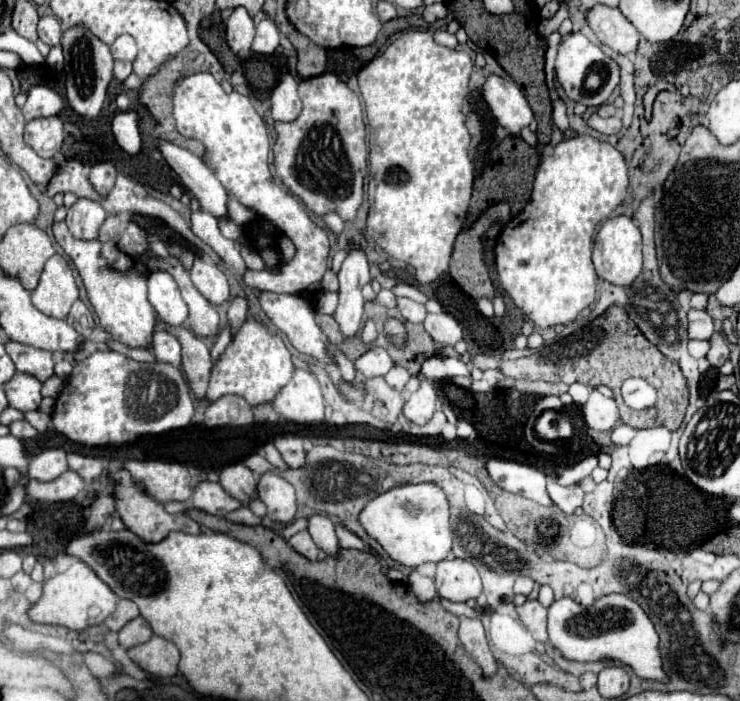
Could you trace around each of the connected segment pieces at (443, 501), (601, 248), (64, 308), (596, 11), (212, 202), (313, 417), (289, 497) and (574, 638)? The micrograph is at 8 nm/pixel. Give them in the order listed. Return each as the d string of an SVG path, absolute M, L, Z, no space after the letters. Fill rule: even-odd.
M401 484L369 500L359 514L359 524L395 562L417 568L425 562L441 562L449 556L453 540L453 532L449 528L449 510L449 500L439 484Z
M615 216L601 226L595 236L593 264L599 278L617 286L629 286L641 274L641 232L635 226L633 218Z
M59 254L51 256L45 264L39 286L31 292L35 308L51 318L63 320L77 298L79 298L79 288L75 284L67 260Z
M595 4L585 14L587 24L597 34L597 38L609 46L617 54L629 54L637 50L637 42L641 34L635 26L619 12L619 8L611 8L605 4Z
M161 140L159 150L163 152L167 164L181 176L183 184L191 194L197 196L201 210L213 216L225 216L227 212L227 190L221 186L213 170L195 154L185 148L179 148L171 142Z
M297 368L287 386L273 400L273 410L289 422L319 424L323 422L323 396L317 378L303 368Z
M265 472L257 482L259 498L267 506L267 516L275 522L289 524L297 512L295 488L275 472Z
M609 594L599 598L593 606L587 606L587 608L573 602L571 598L555 600L549 606L547 634L549 634L549 642L567 660L575 660L575 662L619 660L631 666L633 672L641 678L667 682L667 674L661 668L657 632L651 620L641 610L641 606L629 596Z

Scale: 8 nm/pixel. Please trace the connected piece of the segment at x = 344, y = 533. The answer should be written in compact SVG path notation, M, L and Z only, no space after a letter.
M335 526L335 532L337 532L337 540L339 540L339 546L341 548L357 548L357 550L369 550L369 552L373 552L369 546L365 546L355 534L351 534L347 528L343 528L343 526Z

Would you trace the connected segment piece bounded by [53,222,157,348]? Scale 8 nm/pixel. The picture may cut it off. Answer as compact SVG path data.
M55 222L53 224L53 236L57 244L69 254L73 260L75 268L79 270L79 276L87 288L91 306L95 314L99 316L101 328L117 340L133 348L147 348L151 344L151 336L155 332L155 310L151 308L147 300L147 276L141 274L139 270L131 272L119 272L115 270L107 258L101 256L101 242L99 240L79 240L73 238L65 222Z

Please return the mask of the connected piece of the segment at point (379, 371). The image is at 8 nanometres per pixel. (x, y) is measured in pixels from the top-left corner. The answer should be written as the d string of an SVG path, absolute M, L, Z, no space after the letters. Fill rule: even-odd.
M371 348L361 358L355 360L355 370L359 372L359 376L367 380L375 376L385 376L391 368L393 368L393 360L385 348Z

